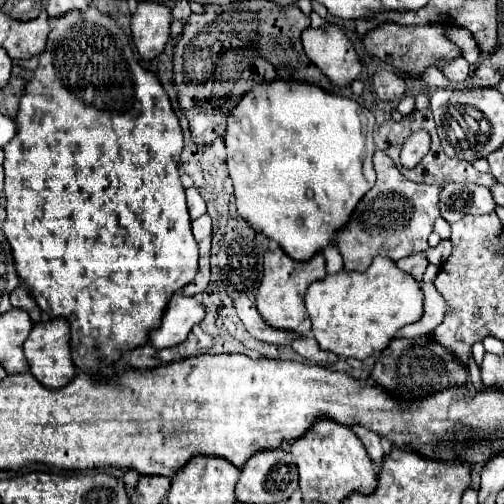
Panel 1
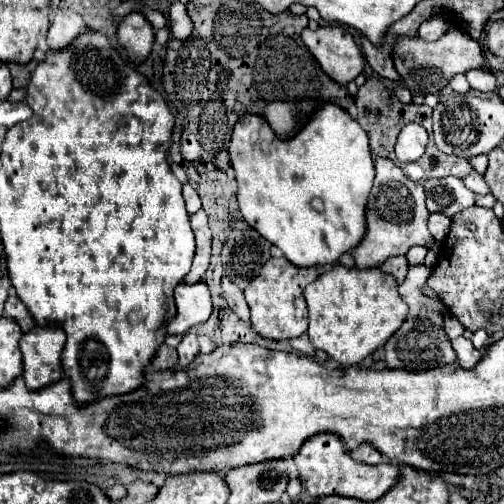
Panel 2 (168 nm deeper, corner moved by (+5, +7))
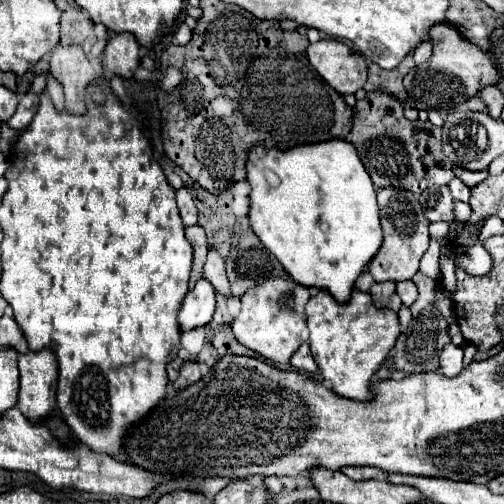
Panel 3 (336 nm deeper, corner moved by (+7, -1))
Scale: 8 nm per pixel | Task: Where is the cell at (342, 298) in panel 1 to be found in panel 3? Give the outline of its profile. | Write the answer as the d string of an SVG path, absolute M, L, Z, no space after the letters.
M320 290L306 304L306 314L312 358L324 380L328 380L332 390L344 398L360 402L372 400L372 376L382 366L400 334L398 316L388 310L376 310L372 298L360 290L354 290L346 304L338 304L326 290Z

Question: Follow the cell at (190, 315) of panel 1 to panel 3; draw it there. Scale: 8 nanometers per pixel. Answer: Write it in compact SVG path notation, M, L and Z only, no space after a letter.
M200 278L194 290L186 294L182 310L178 314L182 332L206 326L214 316L214 306L216 306L216 290L206 278Z

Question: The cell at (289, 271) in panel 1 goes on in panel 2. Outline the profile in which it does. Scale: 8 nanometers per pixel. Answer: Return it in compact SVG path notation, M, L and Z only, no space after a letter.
M284 256L270 258L262 266L260 274L244 290L252 314L252 328L260 336L274 340L290 340L304 334L308 328L308 310L302 290L316 278L318 278L318 268L298 268Z

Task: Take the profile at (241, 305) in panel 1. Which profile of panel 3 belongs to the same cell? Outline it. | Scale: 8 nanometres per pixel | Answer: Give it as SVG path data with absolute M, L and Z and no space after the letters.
M214 248L208 250L208 258L204 264L204 278L208 278L220 294L230 296L230 284L226 278L226 264L224 264L224 258Z

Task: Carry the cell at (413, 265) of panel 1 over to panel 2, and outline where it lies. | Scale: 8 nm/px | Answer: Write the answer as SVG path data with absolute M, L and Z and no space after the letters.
M392 256L390 260L386 260L382 264L382 270L388 272L388 274L394 274L398 284L400 284L406 278L406 272L408 272L408 260L406 260L406 256Z

